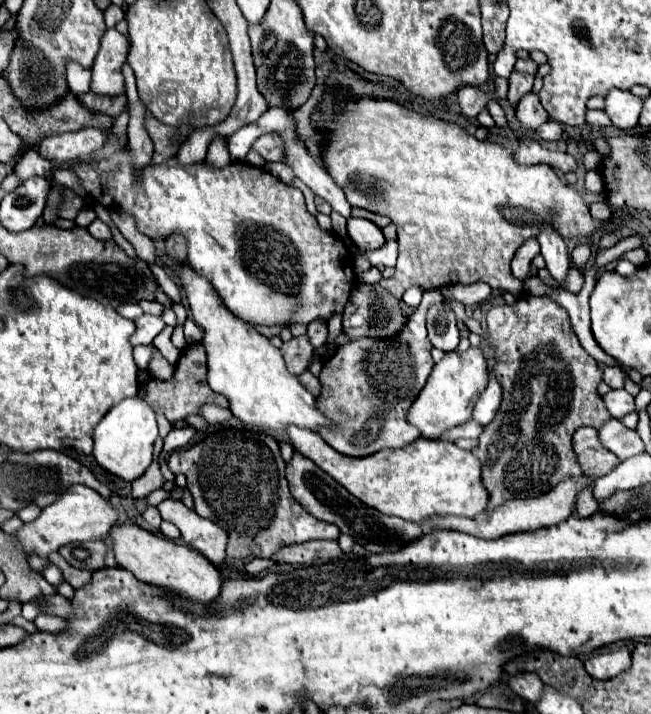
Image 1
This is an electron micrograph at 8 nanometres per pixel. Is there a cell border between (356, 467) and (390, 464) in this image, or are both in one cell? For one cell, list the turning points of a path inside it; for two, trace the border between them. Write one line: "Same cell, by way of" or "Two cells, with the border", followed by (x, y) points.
Same cell, by way of (370, 464)

